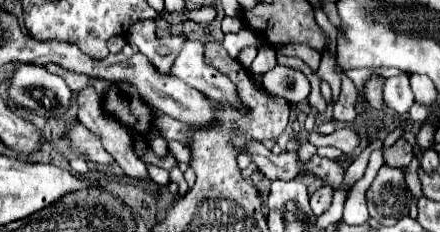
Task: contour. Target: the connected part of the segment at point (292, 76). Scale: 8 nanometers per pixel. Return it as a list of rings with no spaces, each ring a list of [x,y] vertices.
[[[275,65],[271,71],[267,71],[263,75],[263,85],[269,93],[283,97],[291,105],[303,103],[311,91],[309,79],[301,71],[285,65]]]

